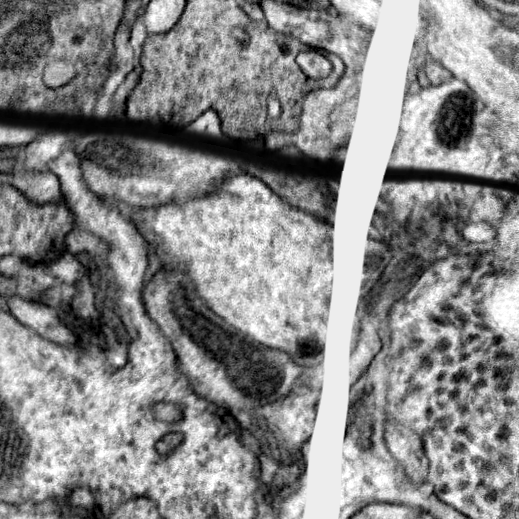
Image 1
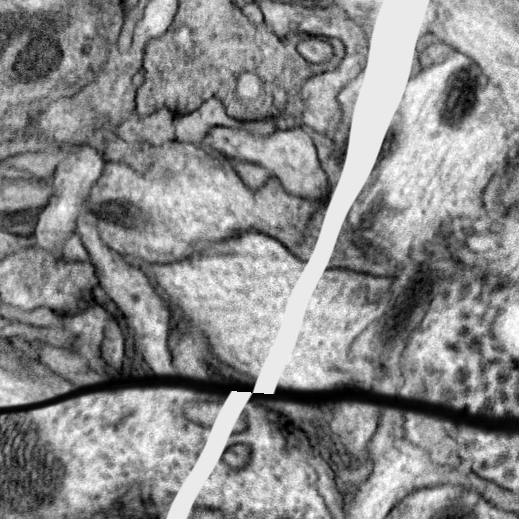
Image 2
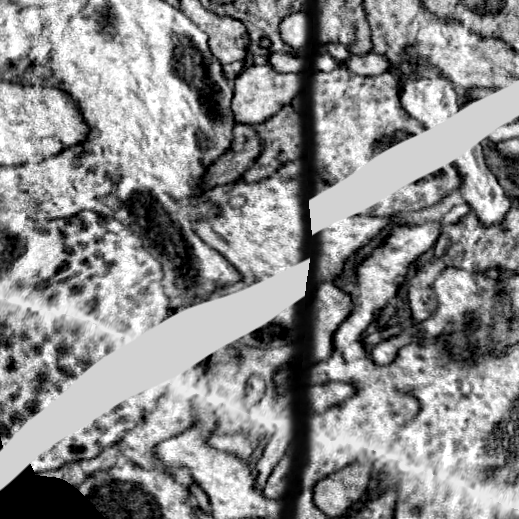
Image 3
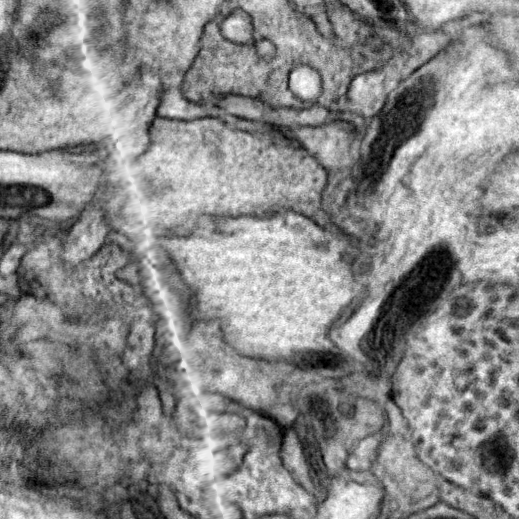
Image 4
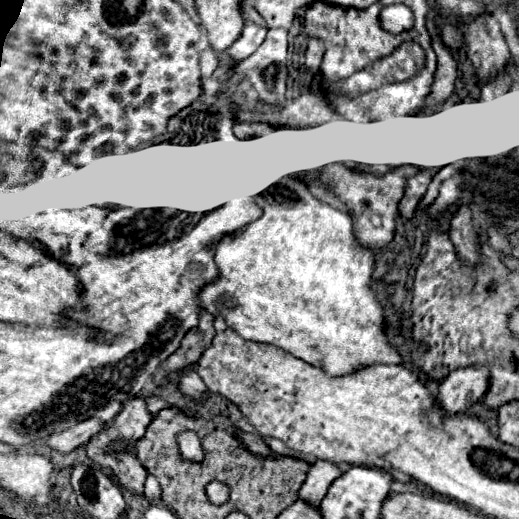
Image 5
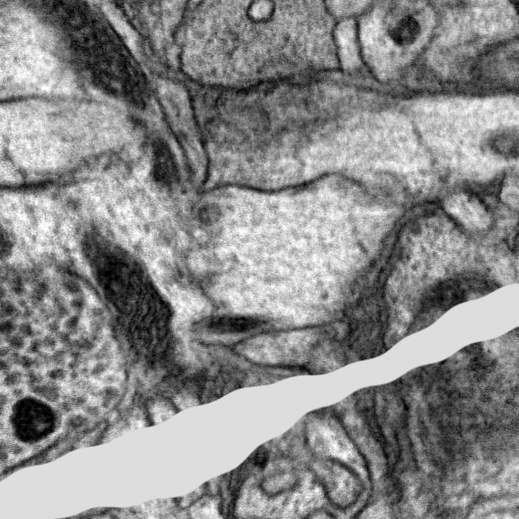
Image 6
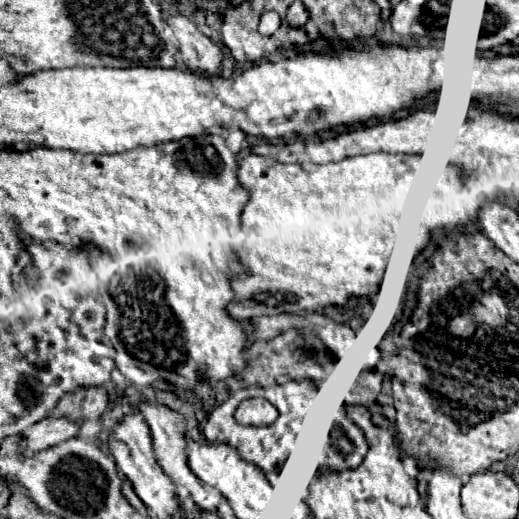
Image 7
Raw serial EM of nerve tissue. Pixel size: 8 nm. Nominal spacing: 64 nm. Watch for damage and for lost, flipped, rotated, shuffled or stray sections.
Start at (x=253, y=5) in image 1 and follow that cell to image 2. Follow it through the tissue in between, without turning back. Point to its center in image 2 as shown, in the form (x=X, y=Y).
(x=251, y=10)

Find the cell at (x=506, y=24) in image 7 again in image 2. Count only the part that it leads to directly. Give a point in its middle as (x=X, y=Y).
(x=77, y=173)

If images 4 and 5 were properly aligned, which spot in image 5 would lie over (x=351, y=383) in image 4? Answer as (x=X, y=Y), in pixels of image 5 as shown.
(x=236, y=112)

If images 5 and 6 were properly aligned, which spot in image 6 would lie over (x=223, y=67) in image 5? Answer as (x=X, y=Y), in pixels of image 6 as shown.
(x=145, y=385)

